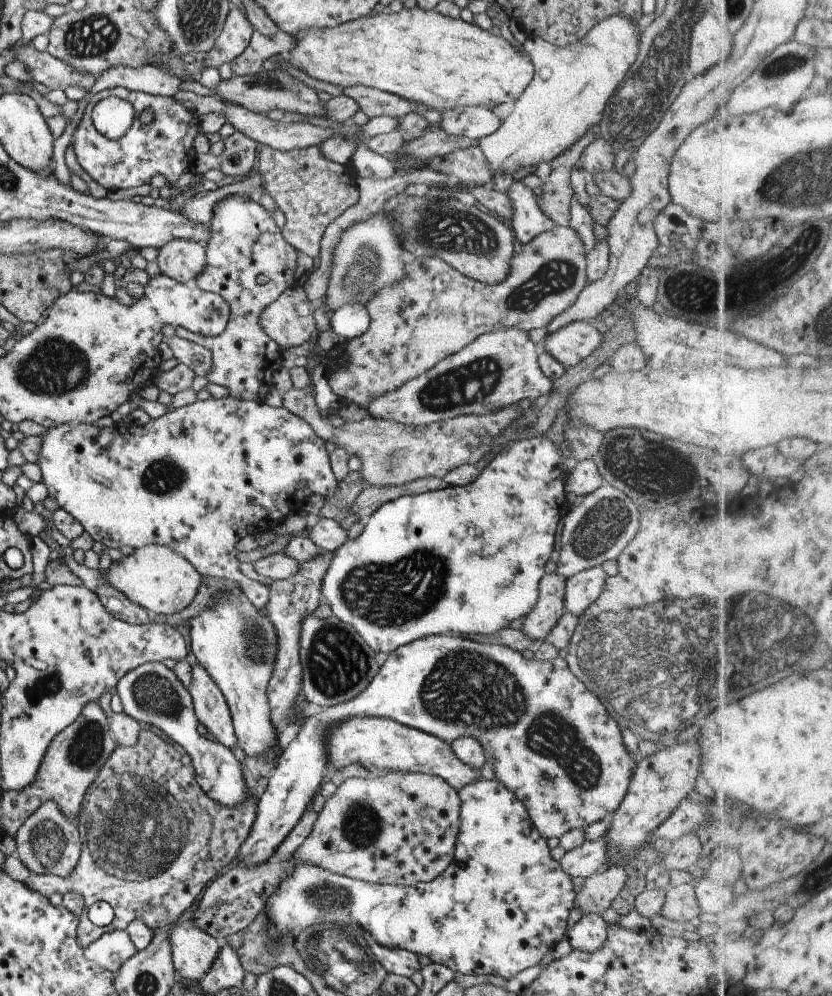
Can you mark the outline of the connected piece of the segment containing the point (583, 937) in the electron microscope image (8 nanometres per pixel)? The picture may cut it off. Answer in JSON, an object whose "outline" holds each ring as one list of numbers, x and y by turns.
{"outline":[[583,914,582,918,567,931,566,938,572,945,572,949,594,952,594,950,602,948,607,931,608,924,603,920,602,915]]}

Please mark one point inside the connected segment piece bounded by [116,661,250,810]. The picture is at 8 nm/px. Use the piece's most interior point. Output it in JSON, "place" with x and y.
{"place":[152,693]}

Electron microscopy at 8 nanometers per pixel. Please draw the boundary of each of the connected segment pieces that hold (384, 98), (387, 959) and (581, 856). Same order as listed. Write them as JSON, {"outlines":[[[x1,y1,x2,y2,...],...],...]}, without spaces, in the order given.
{"outlines":[[[363,85,345,88,343,95,350,96,358,104,359,109,370,118,382,116,399,118,411,111,416,112,419,106,406,98]],[[359,928,363,932,364,940,372,950,375,958,386,969,387,973,397,974,409,978,414,972,421,972,422,966,418,961,418,956,400,948,388,948,388,946,380,946,370,932,366,932,364,928]],[[600,836,596,840,588,840,582,846,564,853,559,860,562,870,574,878,586,878,601,873,608,864,608,842,606,836]]]}

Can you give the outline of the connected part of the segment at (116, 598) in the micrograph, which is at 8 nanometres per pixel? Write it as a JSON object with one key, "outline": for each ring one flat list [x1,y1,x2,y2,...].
{"outline":[[98,585,95,593,102,606,105,606,114,618,133,625,146,624,151,621,148,611,144,607,132,602,125,594,122,594,122,591,116,590,113,586]]}

